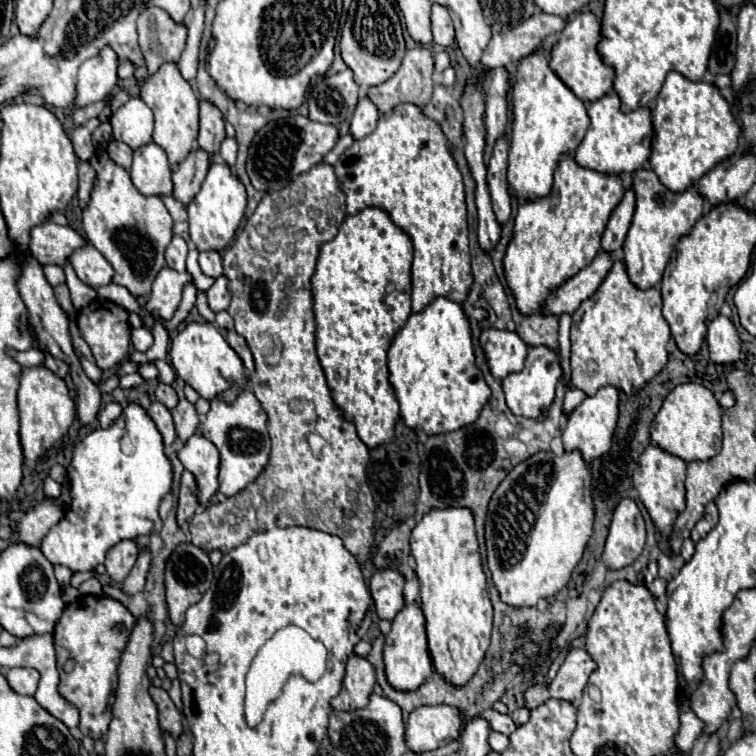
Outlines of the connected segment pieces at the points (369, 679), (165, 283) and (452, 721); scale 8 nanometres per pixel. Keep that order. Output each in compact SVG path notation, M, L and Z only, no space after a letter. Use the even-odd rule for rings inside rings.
M352 654L346 664L346 676L344 676L342 690L338 696L330 700L332 708L346 710L346 712L364 708L368 704L374 684L376 684L374 666L366 658Z
M162 268L152 284L152 292L144 304L144 310L162 320L170 320L182 300L182 286L190 280L192 276L188 272Z
M420 706L410 712L408 726L404 732L406 748L422 754L436 750L460 738L464 720L458 708L452 706Z

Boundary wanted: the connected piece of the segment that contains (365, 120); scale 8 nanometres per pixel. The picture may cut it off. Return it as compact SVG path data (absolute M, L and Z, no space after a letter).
M360 98L358 106L356 106L356 112L350 120L350 130L348 130L350 136L354 140L360 140L360 138L368 136L376 128L378 116L380 116L378 108L368 98Z

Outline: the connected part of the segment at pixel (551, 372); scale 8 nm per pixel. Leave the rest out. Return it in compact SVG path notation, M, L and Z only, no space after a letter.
M536 346L528 350L526 364L520 372L512 372L502 380L502 388L506 394L506 404L512 410L514 416L524 416L524 418L540 418L542 412L552 404L554 400L554 388L558 378L562 376L560 360L554 350L546 346Z

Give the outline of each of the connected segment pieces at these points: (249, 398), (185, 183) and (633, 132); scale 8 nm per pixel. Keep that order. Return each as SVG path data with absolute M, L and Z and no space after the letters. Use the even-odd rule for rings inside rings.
M250 386L242 388L232 404L220 400L212 400L210 412L202 418L200 424L202 436L208 438L212 444L216 444L220 452L220 492L224 496L234 496L236 492L244 490L256 476L264 470L268 456L270 456L270 436L266 430L266 412L262 410L262 404L256 400Z
M196 150L188 154L184 162L180 162L172 174L172 198L188 206L192 202L192 196L200 190L200 184L204 182L204 176L210 166L210 156L204 150Z
M610 92L596 102L588 104L590 128L578 146L574 160L588 170L596 170L602 174L624 174L638 170L650 156L652 146L652 116L648 108L638 108L628 114L620 112L620 98Z

